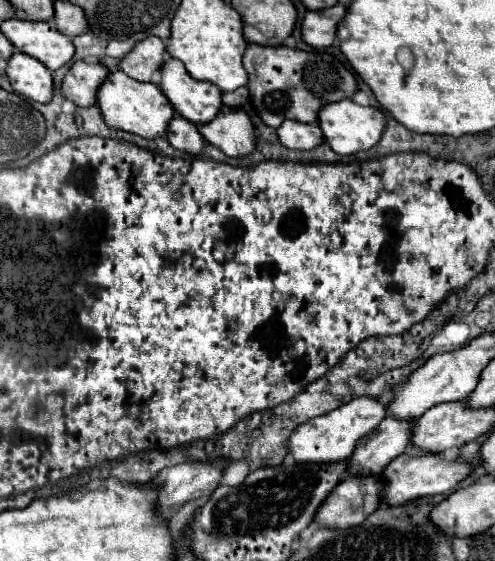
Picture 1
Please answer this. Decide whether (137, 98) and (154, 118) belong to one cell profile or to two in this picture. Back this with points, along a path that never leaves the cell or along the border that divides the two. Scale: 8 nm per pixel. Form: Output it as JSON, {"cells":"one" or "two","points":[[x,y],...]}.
{"cells":"one","points":[[143,111]]}

